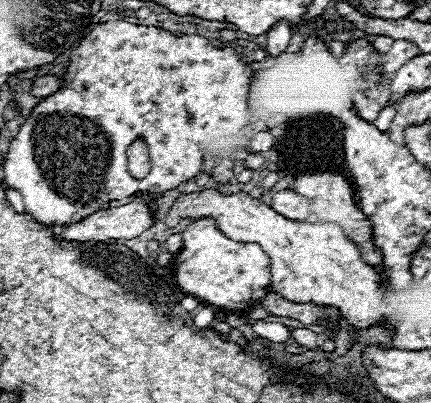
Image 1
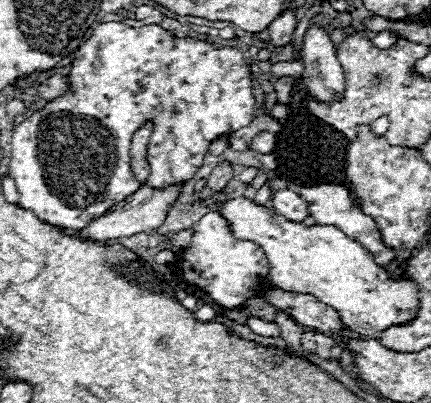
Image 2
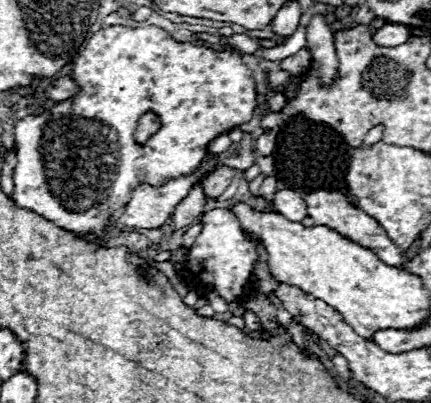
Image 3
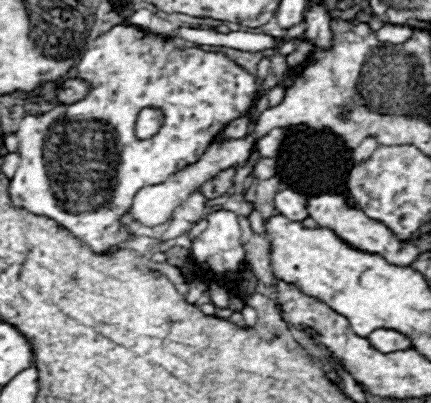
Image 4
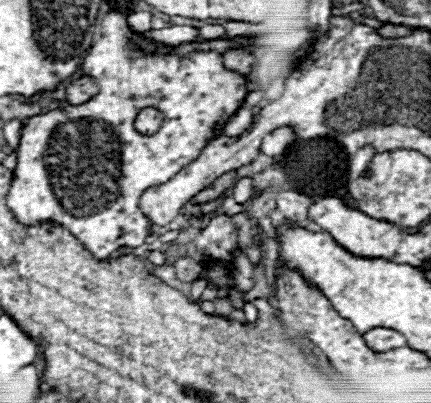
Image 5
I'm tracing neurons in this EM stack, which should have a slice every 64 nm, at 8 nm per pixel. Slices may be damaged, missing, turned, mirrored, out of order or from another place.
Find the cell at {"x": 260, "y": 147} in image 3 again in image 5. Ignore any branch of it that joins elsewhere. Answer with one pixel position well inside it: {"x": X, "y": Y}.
{"x": 279, "y": 141}

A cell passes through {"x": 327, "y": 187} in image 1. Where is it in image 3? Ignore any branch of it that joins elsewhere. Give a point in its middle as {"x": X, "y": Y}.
{"x": 331, "y": 209}

